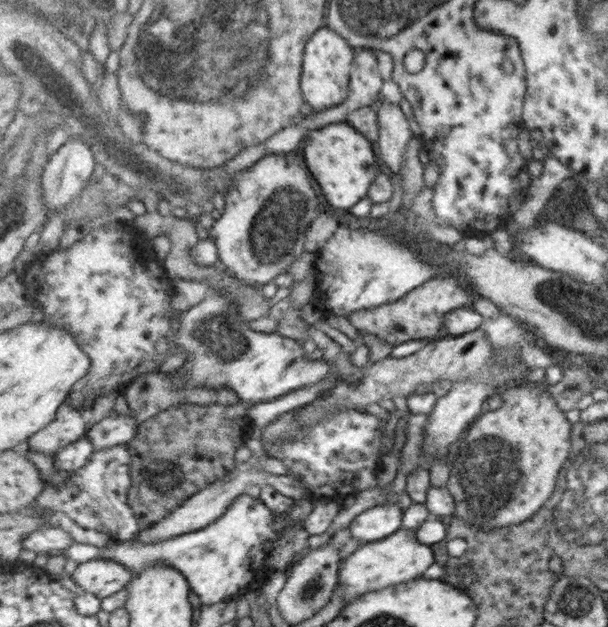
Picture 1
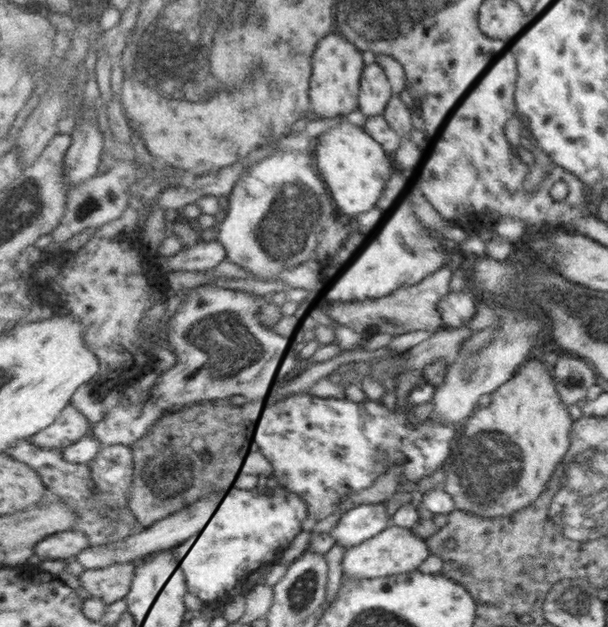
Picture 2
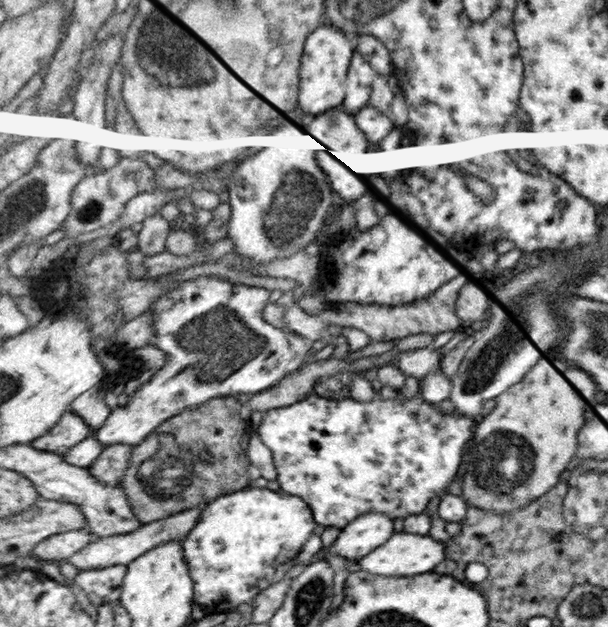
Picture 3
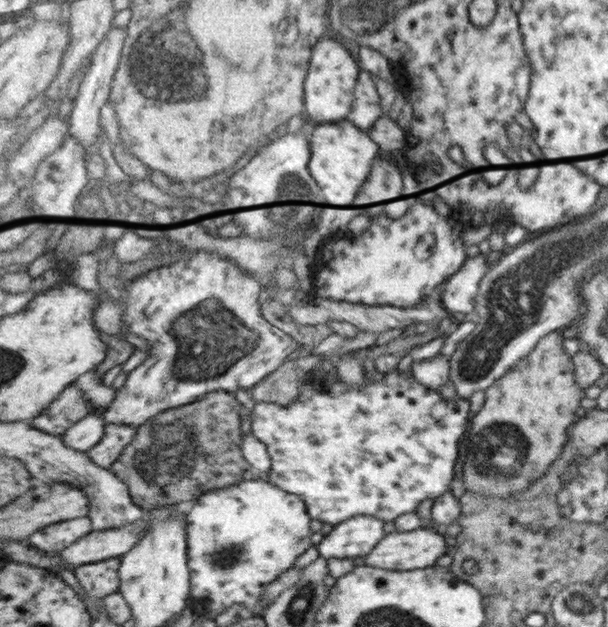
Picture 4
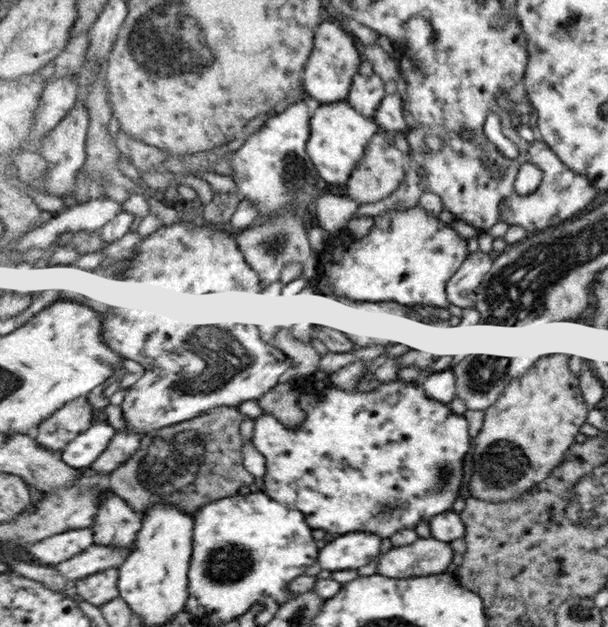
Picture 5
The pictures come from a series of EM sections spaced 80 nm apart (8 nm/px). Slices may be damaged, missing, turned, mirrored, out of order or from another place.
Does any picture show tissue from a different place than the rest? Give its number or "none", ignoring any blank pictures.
none

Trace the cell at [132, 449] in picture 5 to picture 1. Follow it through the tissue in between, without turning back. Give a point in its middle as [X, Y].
[95, 508]

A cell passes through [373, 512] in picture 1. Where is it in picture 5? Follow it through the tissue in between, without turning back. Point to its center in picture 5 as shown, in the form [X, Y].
[354, 551]

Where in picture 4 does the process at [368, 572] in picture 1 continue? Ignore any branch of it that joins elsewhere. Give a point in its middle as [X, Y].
[416, 550]

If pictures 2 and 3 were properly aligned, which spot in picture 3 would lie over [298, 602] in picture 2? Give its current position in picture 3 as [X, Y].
[306, 604]

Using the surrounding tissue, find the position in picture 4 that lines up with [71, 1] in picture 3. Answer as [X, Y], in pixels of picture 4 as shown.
[63, 28]

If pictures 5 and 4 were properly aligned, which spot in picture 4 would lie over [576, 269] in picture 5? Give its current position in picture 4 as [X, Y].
[573, 269]

